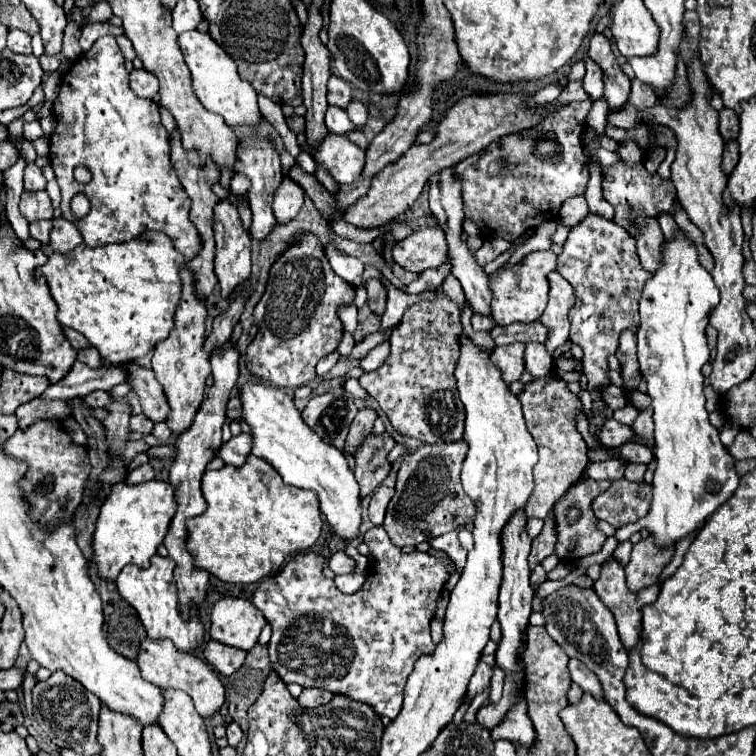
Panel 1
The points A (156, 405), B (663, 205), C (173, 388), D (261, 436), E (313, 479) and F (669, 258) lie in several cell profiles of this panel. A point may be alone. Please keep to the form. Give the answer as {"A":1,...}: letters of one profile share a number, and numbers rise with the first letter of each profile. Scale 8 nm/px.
{"A":1,"B":2,"C":3,"D":4,"E":4,"F":5}

